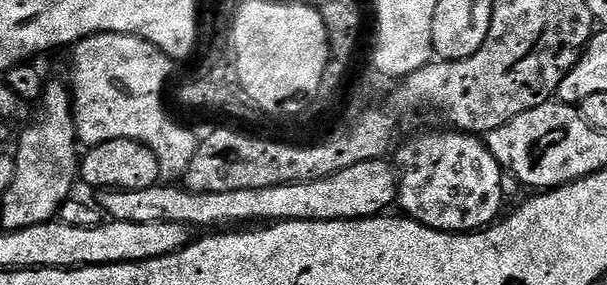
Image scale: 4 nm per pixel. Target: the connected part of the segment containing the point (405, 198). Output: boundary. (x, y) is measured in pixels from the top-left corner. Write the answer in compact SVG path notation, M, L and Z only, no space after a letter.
M460 131L425 133L398 148L399 209L404 216L444 233L471 233L484 230L502 216L501 204L506 200L500 189L501 165L491 155L480 136Z

